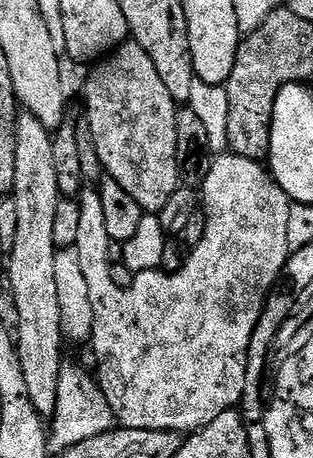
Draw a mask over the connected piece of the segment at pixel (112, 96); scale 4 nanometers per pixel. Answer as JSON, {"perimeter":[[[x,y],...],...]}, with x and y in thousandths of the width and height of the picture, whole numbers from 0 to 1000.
{"perimeter":[[[422,92],[383,96],[345,122],[307,133],[281,157],[284,168],[272,175],[272,245],[284,251],[278,269],[332,382],[367,389],[367,397],[380,397],[380,406],[393,406],[393,415],[406,415],[406,424],[444,441],[454,465],[511,467],[521,450],[534,450],[534,432],[546,432],[572,406],[575,393],[565,391],[585,384],[565,365],[565,221],[546,214],[534,186],[508,172],[470,109]]]}

